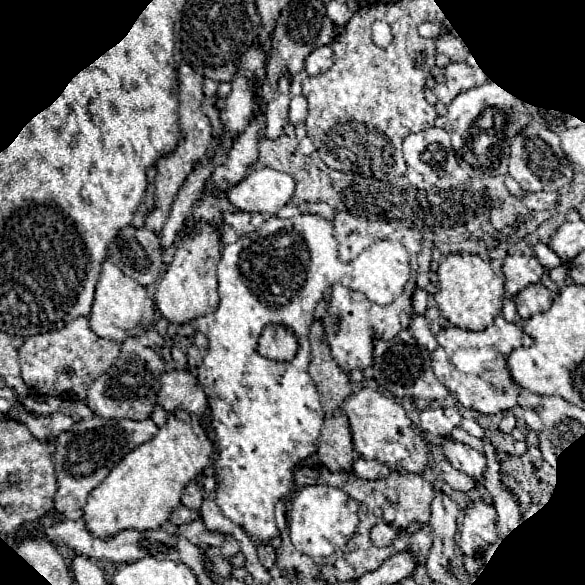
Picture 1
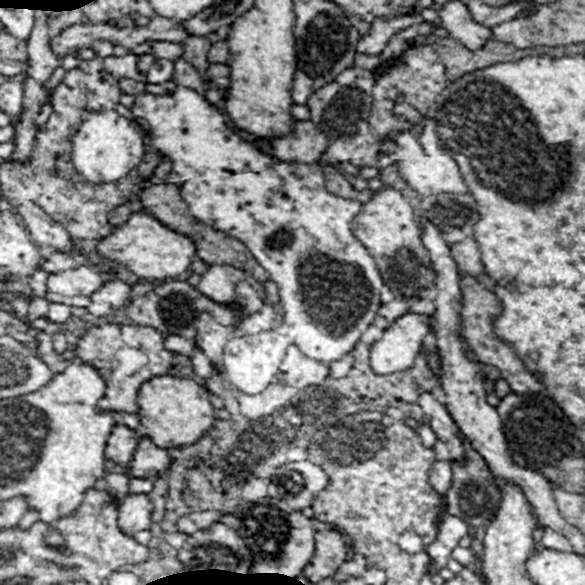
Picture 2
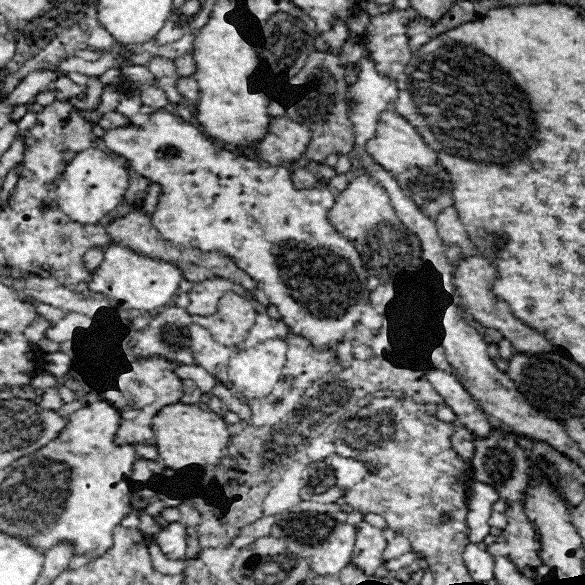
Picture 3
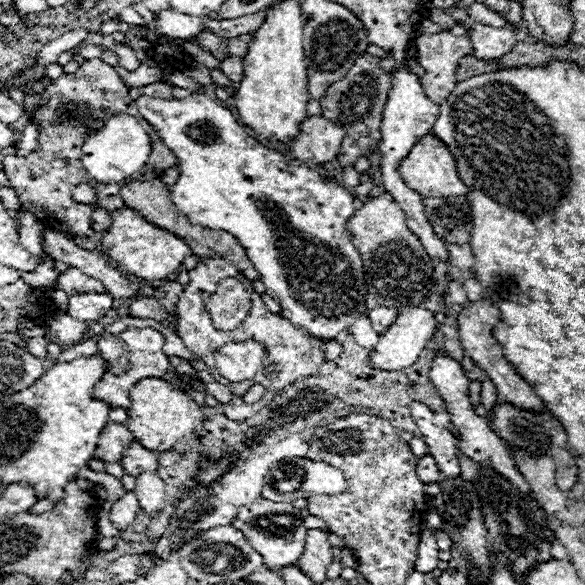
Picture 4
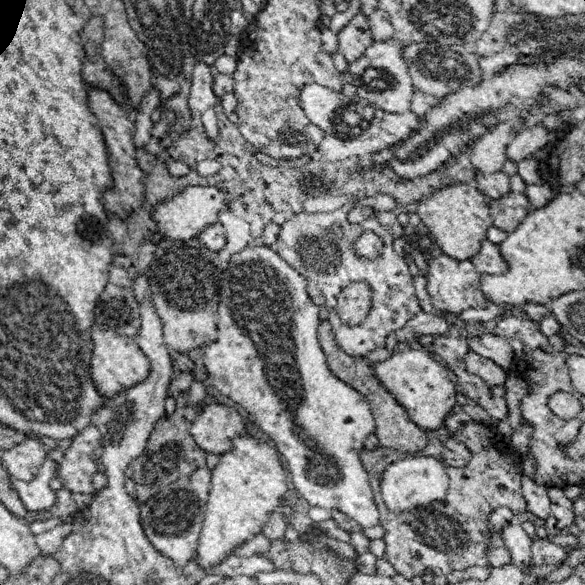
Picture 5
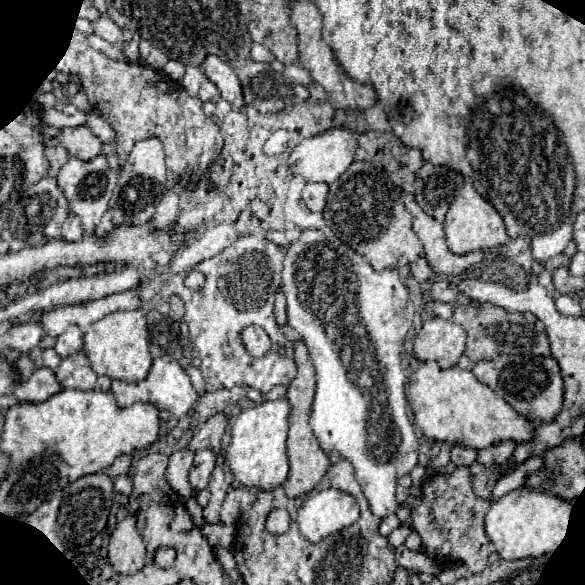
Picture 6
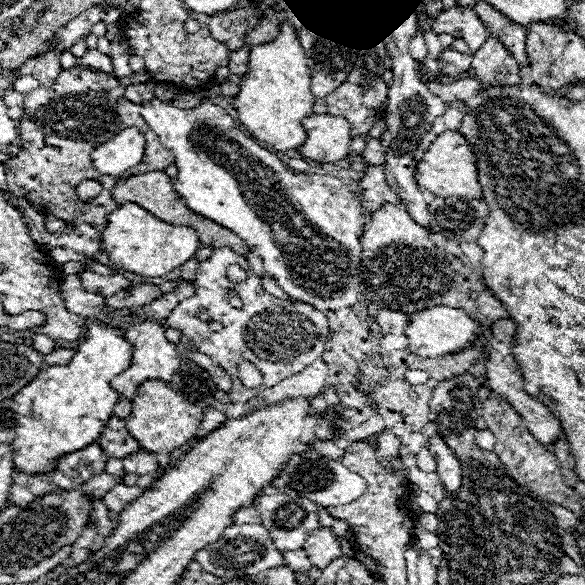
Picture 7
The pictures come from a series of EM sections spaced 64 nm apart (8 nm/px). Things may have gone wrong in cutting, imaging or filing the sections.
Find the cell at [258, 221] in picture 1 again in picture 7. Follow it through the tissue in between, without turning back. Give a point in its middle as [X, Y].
[392, 322]

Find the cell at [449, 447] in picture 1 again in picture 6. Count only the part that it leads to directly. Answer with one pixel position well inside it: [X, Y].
[200, 474]

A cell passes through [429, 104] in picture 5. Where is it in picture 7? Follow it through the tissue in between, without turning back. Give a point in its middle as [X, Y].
[247, 515]

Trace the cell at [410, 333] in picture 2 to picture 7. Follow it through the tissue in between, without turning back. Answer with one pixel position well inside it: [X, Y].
[438, 331]

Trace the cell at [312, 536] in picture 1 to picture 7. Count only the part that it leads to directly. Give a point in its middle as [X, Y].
[125, 151]

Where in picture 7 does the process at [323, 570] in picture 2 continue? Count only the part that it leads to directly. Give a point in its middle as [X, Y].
[322, 546]

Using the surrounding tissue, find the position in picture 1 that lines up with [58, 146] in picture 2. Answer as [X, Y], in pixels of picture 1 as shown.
[358, 553]

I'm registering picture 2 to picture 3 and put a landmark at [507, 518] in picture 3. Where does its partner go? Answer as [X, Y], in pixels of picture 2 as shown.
[468, 555]

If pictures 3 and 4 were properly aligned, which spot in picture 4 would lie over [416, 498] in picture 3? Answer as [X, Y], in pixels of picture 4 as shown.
[372, 519]

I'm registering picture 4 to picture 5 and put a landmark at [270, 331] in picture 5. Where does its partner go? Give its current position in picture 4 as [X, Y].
[301, 249]

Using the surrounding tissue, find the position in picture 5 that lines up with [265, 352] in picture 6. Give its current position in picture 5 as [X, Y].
[351, 320]

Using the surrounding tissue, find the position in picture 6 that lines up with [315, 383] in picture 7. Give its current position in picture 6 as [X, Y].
[224, 228]

